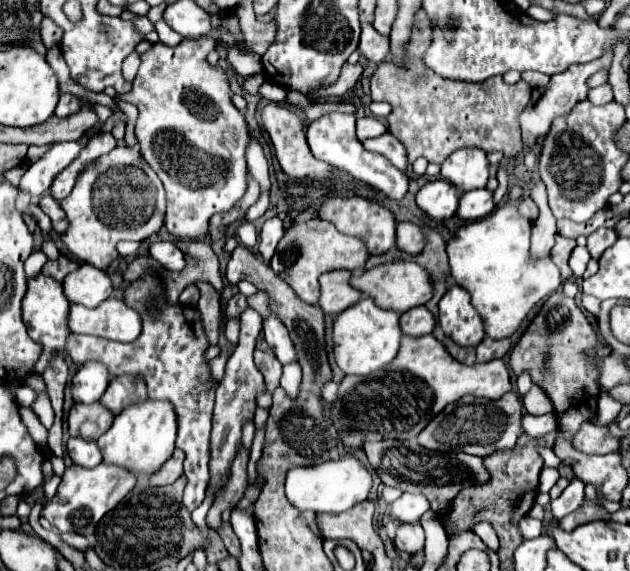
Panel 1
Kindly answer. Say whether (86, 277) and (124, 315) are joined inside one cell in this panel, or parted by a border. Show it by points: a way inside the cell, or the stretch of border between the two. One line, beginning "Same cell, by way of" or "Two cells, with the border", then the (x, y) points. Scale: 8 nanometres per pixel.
Two cells, with the border (71, 304), (82, 304), (89, 308), (98, 308), (104, 301), (106, 301), (106, 299), (109, 299), (111, 296), (113, 296)

